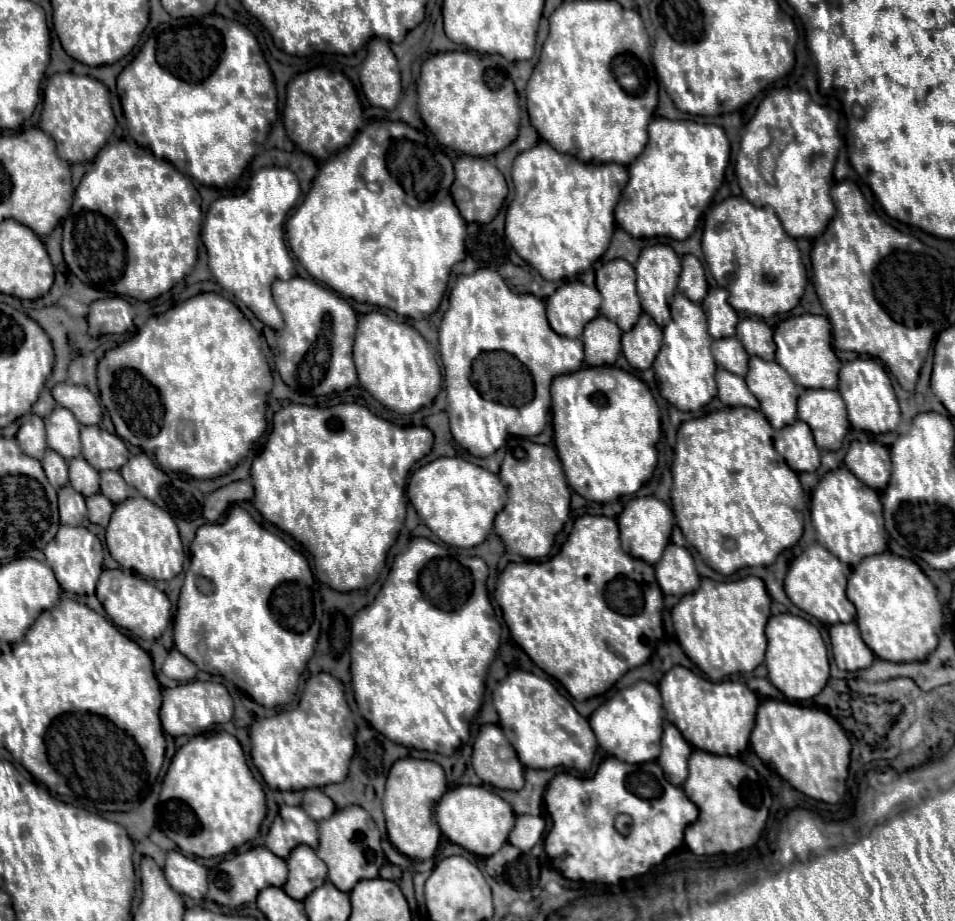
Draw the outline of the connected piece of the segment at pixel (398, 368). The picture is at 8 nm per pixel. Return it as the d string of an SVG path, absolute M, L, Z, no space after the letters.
M381 312L359 318L353 358L359 384L397 414L413 414L423 406L431 406L441 390L441 368L425 338L413 326L393 322Z

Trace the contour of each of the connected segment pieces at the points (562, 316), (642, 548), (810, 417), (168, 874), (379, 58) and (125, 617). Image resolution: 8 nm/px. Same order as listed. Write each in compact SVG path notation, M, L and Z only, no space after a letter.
M567 282L547 298L547 318L551 328L567 338L579 338L587 322L599 314L601 296L597 288L583 282Z
M653 496L633 498L625 506L625 510L617 518L617 522L619 522L619 532L621 532L621 544L627 554L631 554L647 564L659 562L665 546L669 544L671 530L673 530L673 512L663 500L657 500Z
M805 390L799 398L799 420L809 424L815 444L823 450L839 450L849 430L845 404L837 390Z
M177 850L167 852L165 878L179 894L195 900L201 900L207 894L207 868Z
M373 38L367 46L367 58L359 72L361 88L373 106L391 110L401 96L397 58L387 40Z
M103 570L101 578L96 585L96 595L99 602L103 604L105 612L109 614L109 618L129 630L135 638L143 638L143 640L155 640L163 634L163 630L167 628L169 620L171 620L171 602L169 598L155 588L151 582L147 582L145 578L141 578L139 574L133 574L129 570Z

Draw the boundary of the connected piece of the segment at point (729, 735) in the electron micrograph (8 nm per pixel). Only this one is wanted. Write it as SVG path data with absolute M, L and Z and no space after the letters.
M673 666L659 684L665 716L673 722L683 738L705 752L715 752L721 756L739 756L747 744L749 734L755 724L755 712L759 698L741 682L711 682L703 676L693 674L689 668Z

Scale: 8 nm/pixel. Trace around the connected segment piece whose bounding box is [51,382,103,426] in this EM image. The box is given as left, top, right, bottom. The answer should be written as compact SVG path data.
M61 382L53 386L53 398L59 406L71 410L75 414L75 418L85 424L99 424L101 422L101 406L97 402L97 398L89 392L89 388L85 386L75 386L71 382Z

